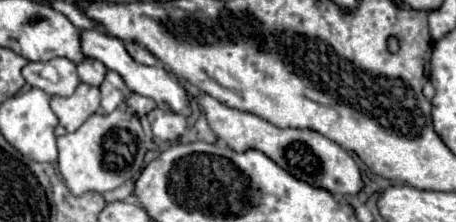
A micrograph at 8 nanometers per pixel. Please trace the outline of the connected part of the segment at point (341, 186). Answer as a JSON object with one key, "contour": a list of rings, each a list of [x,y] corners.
{"contour":[[[212,96],[202,98],[202,108],[208,118],[210,128],[216,132],[220,140],[224,140],[232,150],[260,150],[270,160],[274,160],[280,168],[284,168],[294,178],[314,186],[332,192],[334,196],[346,196],[346,194],[358,194],[364,186],[362,174],[354,158],[336,142],[330,138],[314,132],[314,130],[296,130],[296,128],[278,128],[270,124],[268,120],[254,116],[250,112],[234,110],[224,104],[220,104]]]}

